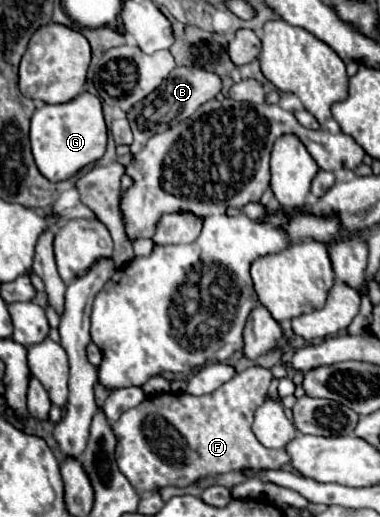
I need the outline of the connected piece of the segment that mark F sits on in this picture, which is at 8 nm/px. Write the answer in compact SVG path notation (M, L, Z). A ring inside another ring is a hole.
M247 368L235 374L233 380L223 384L211 394L205 396L191 396L191 394L155 394L145 398L139 406L123 412L111 426L117 436L117 450L115 460L119 470L127 476L131 486L137 494L155 492L163 486L179 486L187 488L189 484L197 482L205 476L217 476L225 472L245 472L245 470L279 470L281 466L289 464L289 456L285 450L271 450L265 448L253 434L253 412L265 400L271 384L271 372L265 368Z

